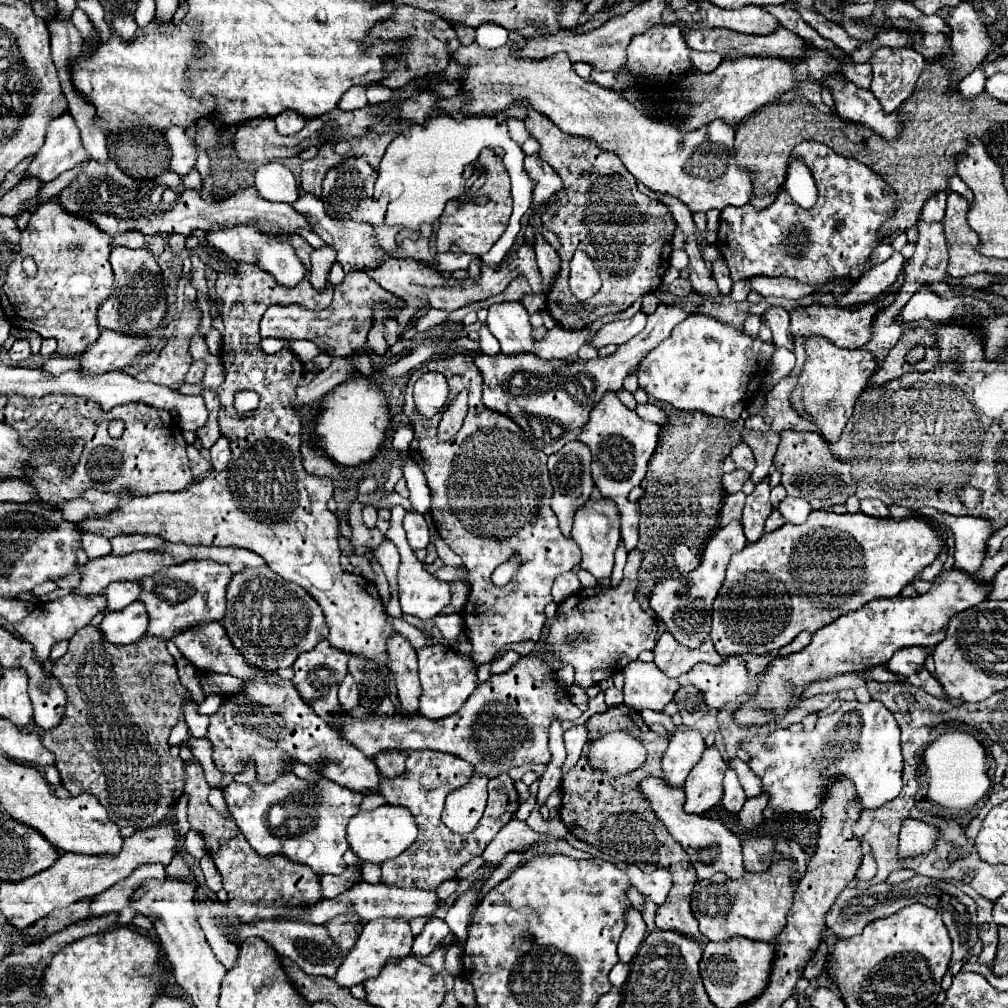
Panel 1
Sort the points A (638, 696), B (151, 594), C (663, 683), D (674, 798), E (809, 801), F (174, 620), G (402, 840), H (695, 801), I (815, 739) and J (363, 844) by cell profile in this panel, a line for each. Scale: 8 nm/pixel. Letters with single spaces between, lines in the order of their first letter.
A C
B F
D
E I
G J
H

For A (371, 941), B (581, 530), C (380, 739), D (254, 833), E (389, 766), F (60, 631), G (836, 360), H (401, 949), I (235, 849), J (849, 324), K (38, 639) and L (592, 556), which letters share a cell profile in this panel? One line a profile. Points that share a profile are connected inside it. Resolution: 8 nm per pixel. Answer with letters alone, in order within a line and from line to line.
A H
B L
C
D
E
F K
G
I
J

